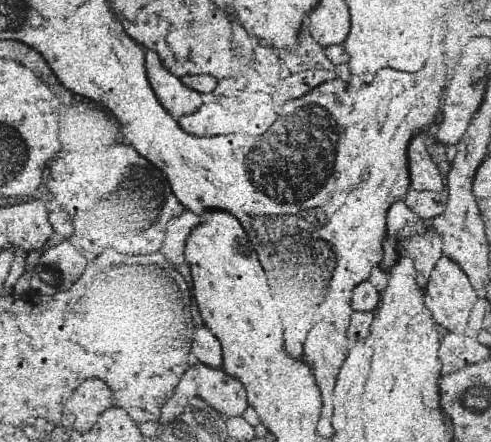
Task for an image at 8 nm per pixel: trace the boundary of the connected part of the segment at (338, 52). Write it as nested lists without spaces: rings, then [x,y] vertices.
[[[328,47],[326,55],[328,55],[332,65],[344,65],[344,63],[348,63],[348,55],[346,55],[344,47]]]

